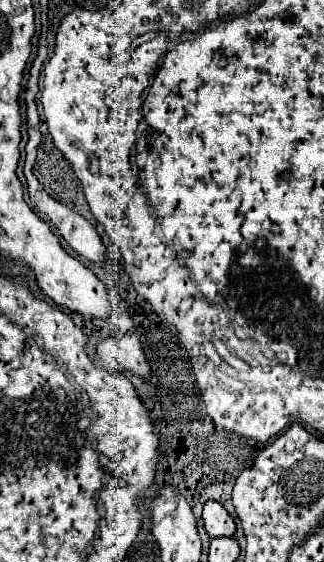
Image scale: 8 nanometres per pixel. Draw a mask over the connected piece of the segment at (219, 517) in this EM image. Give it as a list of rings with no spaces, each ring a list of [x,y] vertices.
[[[207,501],[203,509],[203,523],[211,537],[233,537],[235,523],[227,509],[217,501]]]

